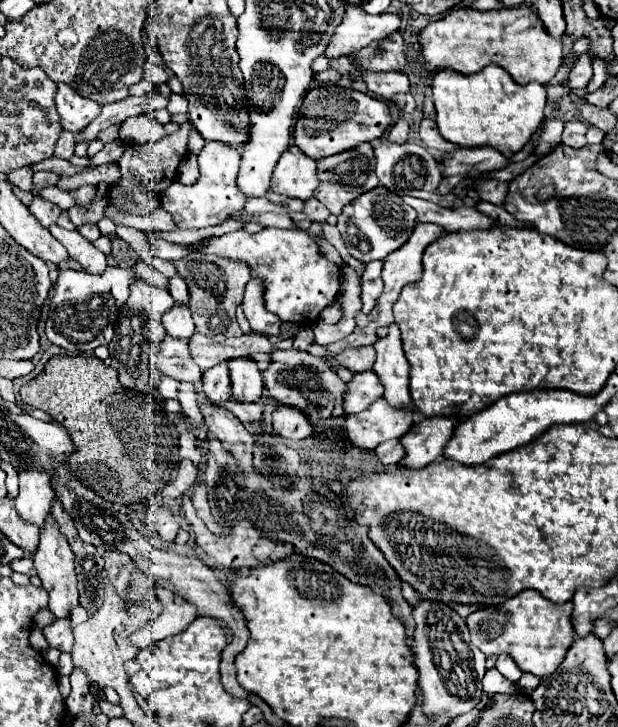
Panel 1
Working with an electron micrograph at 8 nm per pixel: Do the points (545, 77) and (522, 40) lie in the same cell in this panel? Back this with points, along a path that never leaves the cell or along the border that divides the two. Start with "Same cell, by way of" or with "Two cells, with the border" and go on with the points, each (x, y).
Same cell, by way of (537, 59)

